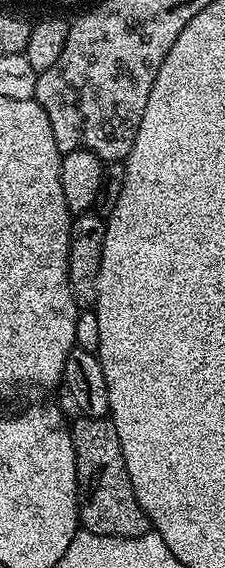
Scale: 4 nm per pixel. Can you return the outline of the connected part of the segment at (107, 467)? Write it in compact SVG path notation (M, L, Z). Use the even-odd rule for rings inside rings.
M79 416L78 422L73 422L74 450L78 460L78 484L80 486L80 504L78 519L81 528L88 533L101 537L139 537L150 528L151 523L145 511L134 494L132 483L128 479L128 471L124 463L124 451L120 447L120 435L116 435L114 422L106 417Z

